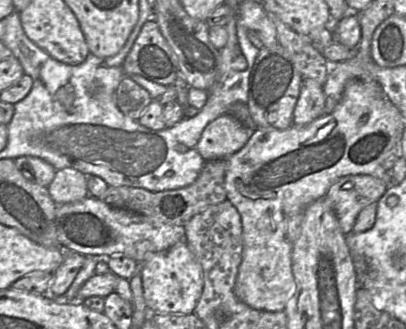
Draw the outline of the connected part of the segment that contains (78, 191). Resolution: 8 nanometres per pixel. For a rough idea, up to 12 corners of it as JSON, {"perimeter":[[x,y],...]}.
{"perimeter":[[58,170],[48,191],[56,204],[89,196],[87,176]]}

